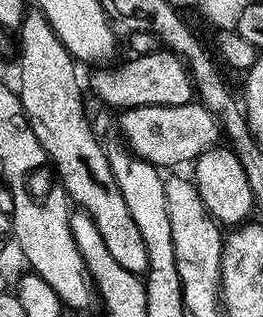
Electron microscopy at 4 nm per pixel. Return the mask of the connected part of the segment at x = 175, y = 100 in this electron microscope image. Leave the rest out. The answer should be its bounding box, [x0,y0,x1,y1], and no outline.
[96,51,194,111]

